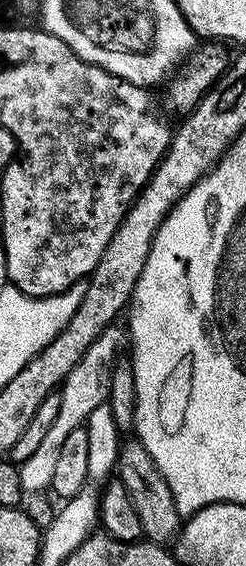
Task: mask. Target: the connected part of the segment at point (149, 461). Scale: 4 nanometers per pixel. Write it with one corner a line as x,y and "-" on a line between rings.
135,437
128,438
125,438
120,445
115,478
126,489
126,497
130,497
134,513
138,513
138,525
142,525
143,538
149,543
171,544
182,526
182,516
170,493
170,485
166,485
162,469
154,465
154,457
146,453
146,445
142,445

